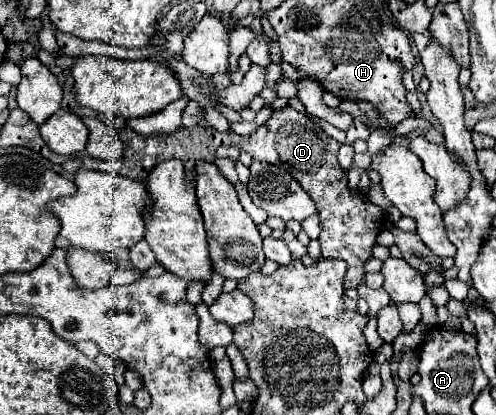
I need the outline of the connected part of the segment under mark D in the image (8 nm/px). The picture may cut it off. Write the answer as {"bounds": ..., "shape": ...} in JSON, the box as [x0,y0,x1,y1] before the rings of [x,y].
{"bounds":[232,108,386,288],"shape":[[[294,108],[274,112],[268,124],[260,126],[248,138],[234,136],[232,142],[238,144],[240,150],[248,152],[254,160],[288,168],[288,172],[316,202],[322,228],[322,258],[344,260],[348,264],[344,288],[358,288],[364,282],[364,264],[372,258],[372,248],[376,246],[376,236],[382,230],[382,216],[386,216],[386,212],[380,206],[366,200],[362,194],[354,194],[348,188],[348,176],[336,160],[340,144],[332,136],[328,136],[318,124],[314,124],[306,114],[300,114]]]}

